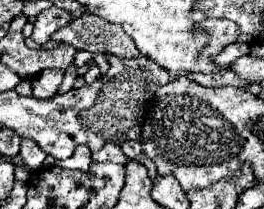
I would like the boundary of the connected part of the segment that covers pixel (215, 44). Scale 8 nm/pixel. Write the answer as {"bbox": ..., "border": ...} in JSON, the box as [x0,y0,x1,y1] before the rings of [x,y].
{"bbox":[199,18,237,56],"border":[[[207,18],[203,22],[199,22],[201,30],[207,30],[211,34],[211,40],[207,44],[207,48],[203,50],[205,56],[213,56],[219,54],[225,46],[229,46],[231,42],[235,42],[237,34],[237,24],[231,20],[223,20],[223,18]]]}

